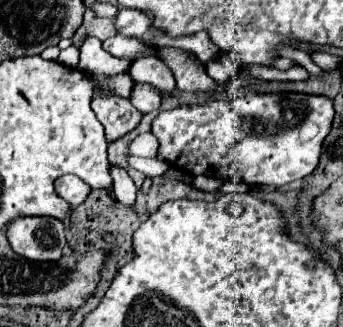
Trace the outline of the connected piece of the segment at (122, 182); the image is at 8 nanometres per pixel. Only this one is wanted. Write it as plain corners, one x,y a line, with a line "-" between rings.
110,164
110,176
114,182
114,194
120,198
120,202
134,206
136,186
134,186
132,178
128,176
128,172
118,164

